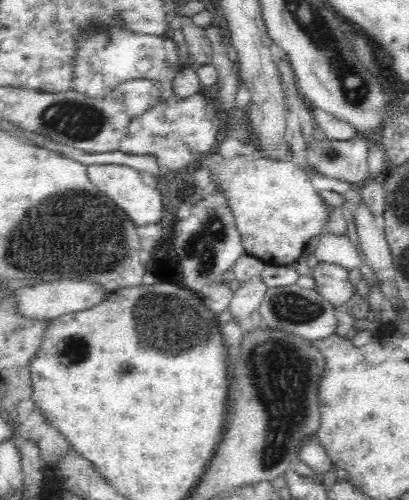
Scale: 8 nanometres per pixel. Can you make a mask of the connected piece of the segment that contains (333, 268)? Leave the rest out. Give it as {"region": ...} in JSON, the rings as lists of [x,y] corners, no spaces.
{"region":[[[318,262],[312,269],[314,288],[322,297],[335,306],[345,306],[348,299],[354,295],[354,285],[350,281],[349,269],[338,264]]]}

